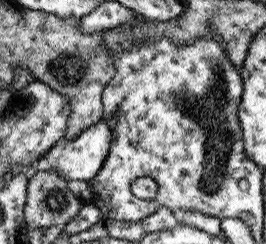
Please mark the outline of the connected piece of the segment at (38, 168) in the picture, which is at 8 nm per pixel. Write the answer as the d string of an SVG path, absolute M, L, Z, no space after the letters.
M102 120L98 124L93 124L90 128L82 130L80 136L73 142L68 142L63 137L44 157L41 157L36 163L31 163L29 173L57 170L61 174L61 178L65 178L67 182L72 180L89 182L104 167L114 140L112 129L108 127L108 123Z

